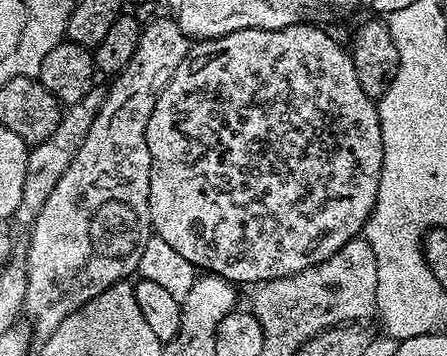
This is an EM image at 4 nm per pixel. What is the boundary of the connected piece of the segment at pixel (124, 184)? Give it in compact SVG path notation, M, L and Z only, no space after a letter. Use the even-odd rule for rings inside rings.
M157 16L141 29L138 48L134 48L130 64L111 79L112 87L107 87L104 102L92 118L82 144L77 146L76 154L66 172L62 172L58 184L54 184L54 192L50 192L50 198L42 204L42 212L31 223L28 283L22 310L26 316L28 313L27 321L37 339L47 338L68 314L79 311L115 282L131 279L131 274L137 273L142 248L146 248L146 240L154 236L148 203L150 148L146 148L146 124L150 124L157 96L166 88L174 72L178 72L178 64L187 56L189 45L189 39L175 17Z

